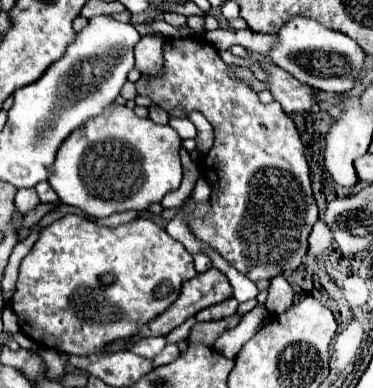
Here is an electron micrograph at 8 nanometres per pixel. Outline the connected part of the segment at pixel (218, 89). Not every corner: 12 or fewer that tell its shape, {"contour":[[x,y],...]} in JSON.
{"contour":[[166,39],[138,95],[214,127],[194,235],[252,281],[318,219],[296,125],[204,39]]}

